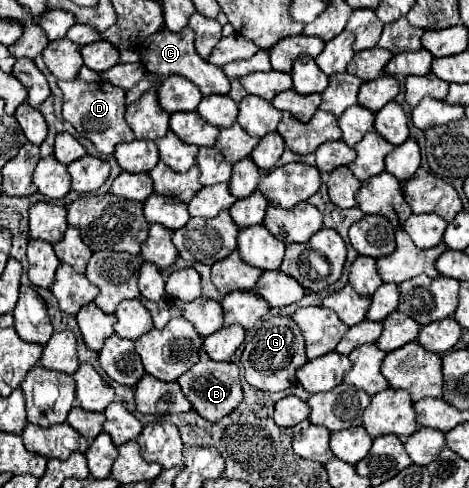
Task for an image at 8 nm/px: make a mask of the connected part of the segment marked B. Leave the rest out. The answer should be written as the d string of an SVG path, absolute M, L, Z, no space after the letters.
M200 353L200 361L188 369L184 375L178 379L184 395L192 403L192 409L208 419L208 421L218 421L224 415L232 413L240 403L242 403L242 387L240 387L240 375L238 375L238 365L236 363L218 363L212 361L206 353Z

